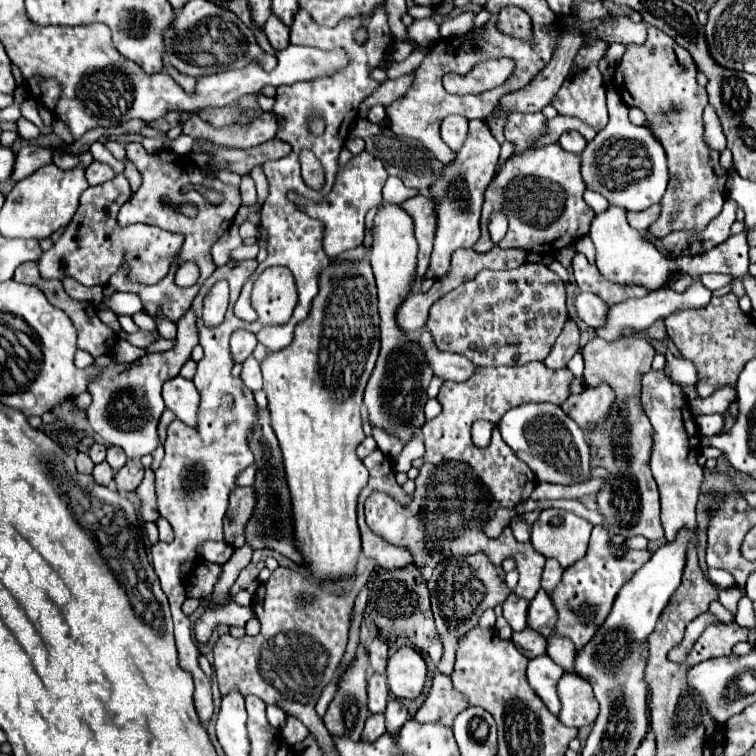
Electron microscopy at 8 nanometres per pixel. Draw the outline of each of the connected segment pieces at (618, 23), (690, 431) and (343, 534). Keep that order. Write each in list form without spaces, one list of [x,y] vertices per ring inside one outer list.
[[[617,16],[613,22],[595,28],[591,32],[599,32],[603,40],[621,42],[621,44],[643,44],[647,40],[647,26],[645,22],[631,22],[627,16]]]
[[[651,370],[643,376],[641,400],[645,414],[649,416],[655,430],[651,470],[661,494],[661,520],[665,528],[665,538],[673,540],[679,528],[695,528],[695,504],[699,498],[699,486],[703,482],[703,470],[697,464],[701,442],[683,390],[665,376],[665,370]]]
[[[367,260],[333,264],[323,276],[323,288],[315,296],[311,312],[299,328],[295,340],[287,350],[275,352],[261,362],[263,390],[269,400],[271,426],[281,446],[285,478],[291,494],[291,520],[293,544],[303,558],[305,574],[317,584],[355,580],[357,562],[361,556],[361,536],[357,528],[357,496],[367,484],[369,472],[357,458],[355,448],[365,438],[361,428],[361,404],[367,380],[379,356],[379,314],[377,314],[377,288],[371,266]]]

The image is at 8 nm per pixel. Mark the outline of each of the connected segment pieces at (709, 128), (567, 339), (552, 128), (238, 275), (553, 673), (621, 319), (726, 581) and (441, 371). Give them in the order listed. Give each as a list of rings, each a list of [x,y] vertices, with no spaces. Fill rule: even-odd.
[[[711,106],[705,108],[705,140],[711,148],[715,148],[717,152],[723,152],[725,150],[725,134],[721,130],[721,124],[719,124],[719,118],[715,116],[715,110]]]
[[[567,320],[567,326],[557,338],[551,354],[545,358],[545,366],[551,370],[565,368],[567,362],[575,356],[575,352],[579,352],[579,328],[573,320]]]
[[[557,116],[557,118],[547,120],[545,132],[543,132],[537,140],[533,140],[531,146],[533,146],[533,148],[543,148],[543,146],[547,146],[547,144],[555,144],[555,142],[561,138],[561,134],[567,132],[567,130],[577,130],[577,132],[581,132],[581,134],[585,136],[585,140],[591,140],[591,138],[597,134],[597,130],[585,126],[583,122],[579,122],[579,120],[575,120],[575,118]]]
[[[231,260],[229,264],[217,268],[201,286],[199,294],[195,296],[191,308],[197,316],[197,330],[199,330],[199,344],[205,350],[205,356],[197,364],[197,374],[193,378],[195,388],[201,392],[201,404],[197,412],[197,426],[187,426],[181,420],[173,420],[167,428],[167,442],[165,442],[165,458],[161,466],[157,468],[157,510],[159,514],[173,526],[175,540],[171,544],[157,542],[151,546],[151,558],[155,574],[161,574],[161,588],[169,598],[173,624],[175,624],[175,642],[179,650],[179,662],[185,670],[191,670],[195,680],[195,706],[199,720],[205,724],[211,720],[213,714],[213,702],[211,702],[211,682],[199,668],[199,648],[193,638],[193,624],[183,614],[181,604],[187,598],[183,584],[181,568],[183,564],[189,564],[191,570],[195,570],[201,564],[201,554],[197,552],[205,542],[225,542],[223,536],[223,516],[229,506],[231,492],[237,488],[237,474],[243,472],[247,466],[255,464],[255,456],[249,448],[249,436],[255,430],[257,424],[257,402],[253,398],[253,392],[243,392],[243,382],[239,378],[231,376],[233,360],[229,352],[229,338],[235,330],[245,328],[251,332],[257,332],[259,328],[253,328],[249,322],[243,322],[235,318],[233,304],[239,298],[239,292],[245,284],[245,280],[255,272],[257,260]],[[217,280],[227,280],[231,288],[231,302],[227,318],[217,328],[207,328],[201,320],[201,300],[209,292],[209,288]]]
[[[539,656],[529,660],[527,666],[527,682],[535,690],[535,694],[543,700],[543,704],[553,712],[559,714],[559,698],[557,698],[557,682],[565,674],[561,666],[557,666],[549,656]]]
[[[695,280],[691,286],[685,288],[685,292],[673,292],[671,288],[663,286],[659,290],[653,290],[649,292],[647,296],[643,298],[629,298],[625,302],[619,302],[619,304],[609,304],[607,308],[607,316],[605,316],[605,322],[603,326],[599,328],[593,328],[595,336],[603,338],[603,340],[615,340],[619,338],[625,330],[637,330],[637,332],[645,332],[649,326],[653,326],[657,320],[663,320],[667,318],[669,314],[675,314],[677,310],[691,310],[691,308],[703,308],[709,304],[711,300],[711,290],[705,288],[701,284],[701,280]]]
[[[709,568],[709,570],[707,570],[707,576],[709,576],[709,580],[711,580],[713,584],[723,586],[723,588],[729,588],[729,586],[735,584],[735,580],[731,580],[731,574],[727,574],[727,572],[723,572],[723,570],[717,570],[717,568]]]
[[[423,330],[421,336],[417,338],[431,370],[433,370],[433,376],[439,376],[443,380],[455,380],[455,382],[463,382],[467,380],[473,372],[475,372],[475,366],[465,358],[465,356],[459,356],[459,354],[449,354],[449,352],[441,352],[435,342],[433,342],[433,336],[429,330]]]

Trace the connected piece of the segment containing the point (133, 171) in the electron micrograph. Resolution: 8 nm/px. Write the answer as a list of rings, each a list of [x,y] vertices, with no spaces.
[[[127,162],[127,164],[125,164],[125,172],[123,172],[123,174],[127,176],[127,180],[129,180],[129,184],[131,184],[131,190],[135,192],[135,188],[139,188],[139,184],[141,184],[141,176],[139,176],[137,168],[135,168],[131,162]]]

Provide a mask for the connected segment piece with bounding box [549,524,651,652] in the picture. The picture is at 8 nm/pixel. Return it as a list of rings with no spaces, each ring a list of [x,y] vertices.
[[[593,526],[587,556],[565,568],[561,582],[549,594],[559,616],[553,634],[569,638],[575,644],[575,652],[583,650],[583,646],[597,634],[599,626],[605,622],[613,608],[613,600],[619,588],[651,558],[649,550],[627,550],[623,556],[615,556],[619,546],[613,546],[609,538],[611,534],[605,526]]]

